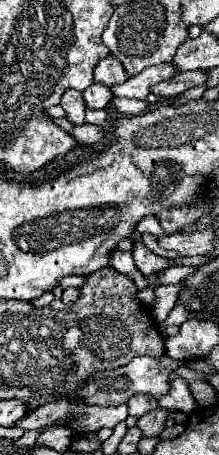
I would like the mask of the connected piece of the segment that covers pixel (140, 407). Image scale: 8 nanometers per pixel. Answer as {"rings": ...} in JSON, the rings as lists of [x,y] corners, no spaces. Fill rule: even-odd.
{"rings":[[[137,394],[137,398],[129,398],[127,406],[129,406],[129,414],[135,416],[135,418],[141,418],[143,414],[159,408],[157,400],[155,400],[155,398],[145,398],[145,394],[143,394],[143,396]]]}

